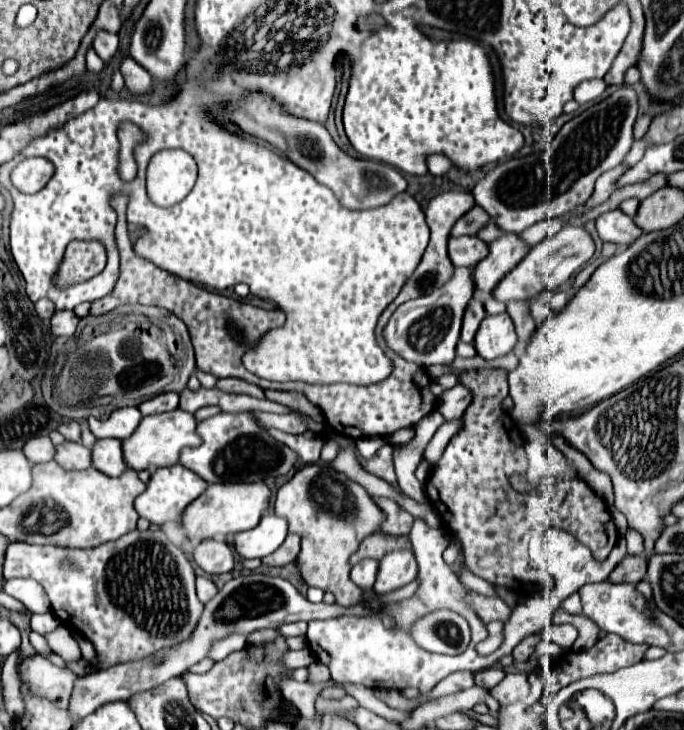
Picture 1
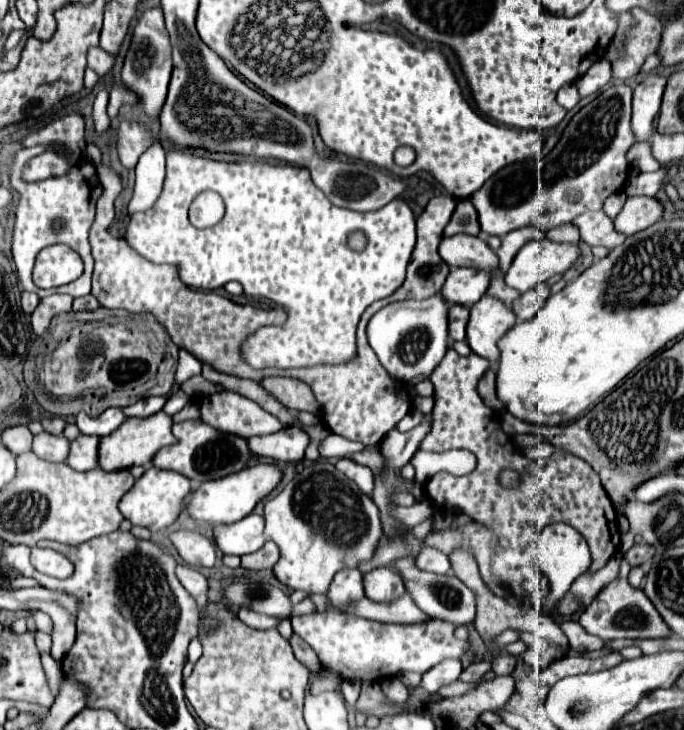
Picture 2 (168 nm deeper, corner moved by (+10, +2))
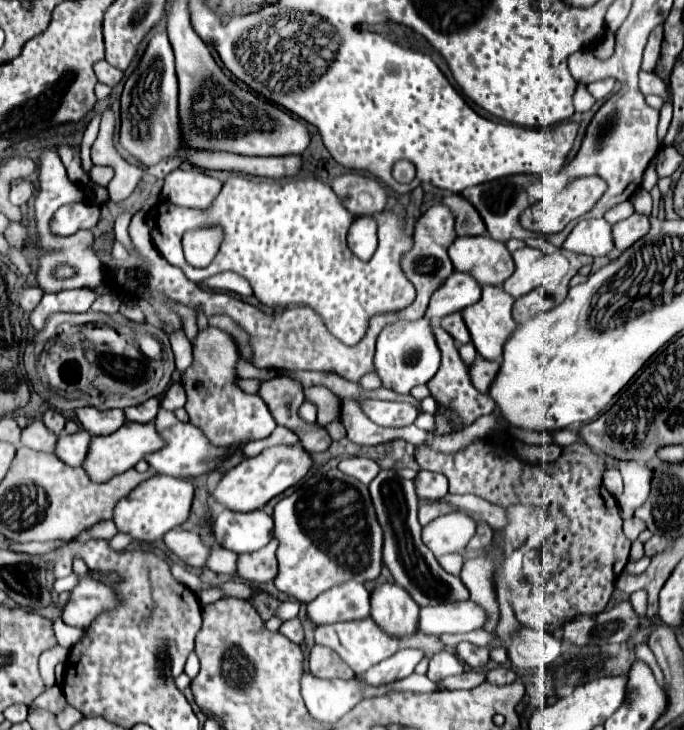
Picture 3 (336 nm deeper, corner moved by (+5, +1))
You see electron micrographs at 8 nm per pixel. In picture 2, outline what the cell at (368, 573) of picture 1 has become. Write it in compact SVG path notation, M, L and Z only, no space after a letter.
M342 569L334 575L334 581L328 589L328 599L330 607L340 607L348 605L352 601L358 601L364 597L362 589L362 573L358 569Z

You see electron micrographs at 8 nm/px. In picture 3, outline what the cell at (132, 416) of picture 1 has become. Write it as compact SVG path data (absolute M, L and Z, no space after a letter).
M77 408L75 410L77 420L81 426L93 434L93 436L103 436L103 434L113 434L113 430L121 428L125 424L125 414L123 410L97 410L97 408Z

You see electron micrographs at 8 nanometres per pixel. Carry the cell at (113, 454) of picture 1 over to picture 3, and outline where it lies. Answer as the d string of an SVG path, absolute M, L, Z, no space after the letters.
M79 430L67 436L63 434L55 444L55 456L69 466L81 466L89 450L89 440L91 440L91 434L87 430Z

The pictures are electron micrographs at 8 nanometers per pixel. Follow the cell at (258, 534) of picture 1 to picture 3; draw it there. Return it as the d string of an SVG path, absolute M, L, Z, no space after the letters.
M223 510L213 524L217 542L237 554L255 552L273 538L273 518L263 510L233 512Z

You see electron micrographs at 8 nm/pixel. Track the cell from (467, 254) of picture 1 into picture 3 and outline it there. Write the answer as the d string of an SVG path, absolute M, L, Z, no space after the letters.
M489 236L457 238L449 246L449 258L457 272L473 276L481 286L501 286L515 270L505 244Z

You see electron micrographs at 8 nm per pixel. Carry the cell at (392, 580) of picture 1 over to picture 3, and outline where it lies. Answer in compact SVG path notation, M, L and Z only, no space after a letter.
M381 584L371 592L371 618L393 638L417 634L419 606L397 584Z

